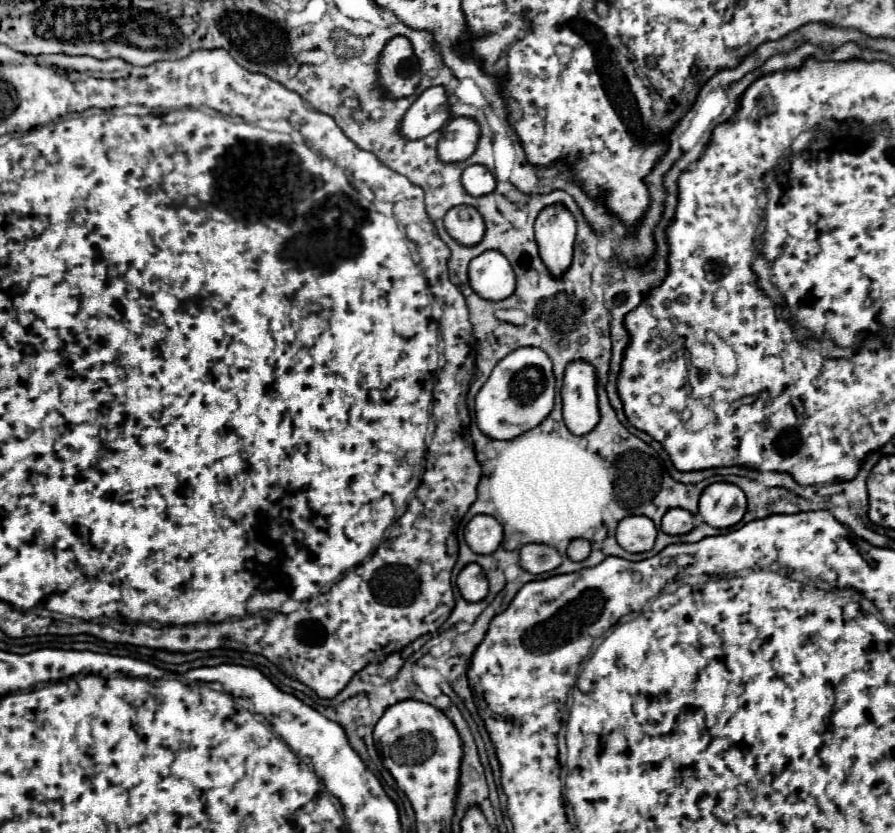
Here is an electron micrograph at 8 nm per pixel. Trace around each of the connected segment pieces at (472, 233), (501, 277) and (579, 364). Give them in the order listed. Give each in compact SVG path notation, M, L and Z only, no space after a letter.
M471 205L451 207L445 215L445 229L461 245L477 245L485 233L483 217Z
M489 249L469 263L469 283L479 297L501 301L513 293L515 273L503 253Z
M573 361L567 365L561 397L563 419L571 433L585 435L599 423L597 377L591 365L585 361Z

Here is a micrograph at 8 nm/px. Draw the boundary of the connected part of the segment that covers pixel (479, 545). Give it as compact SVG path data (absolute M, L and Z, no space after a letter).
M475 515L465 525L465 541L471 551L487 555L493 553L503 539L503 527L491 515Z

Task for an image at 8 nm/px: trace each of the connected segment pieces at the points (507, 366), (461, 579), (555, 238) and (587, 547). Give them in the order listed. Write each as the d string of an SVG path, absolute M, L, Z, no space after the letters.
M519 347L503 357L475 397L479 429L491 439L513 439L537 427L553 409L555 377L551 359L537 347Z
M469 563L461 569L457 577L457 587L465 601L481 601L487 595L487 579L477 563Z
M561 203L545 207L535 219L535 239L537 239L539 253L545 261L545 265L551 269L551 275L559 277L559 273L563 273L563 269L567 269L567 265L571 265L571 257L573 257L573 245L575 245L575 217L573 217L573 213Z
M573 539L567 547L567 557L573 561L583 561L591 553L591 543L587 539Z

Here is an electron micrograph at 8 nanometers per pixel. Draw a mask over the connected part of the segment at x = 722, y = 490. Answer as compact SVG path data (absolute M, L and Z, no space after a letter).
M711 483L699 497L699 515L715 529L727 529L739 523L745 515L745 493L733 483Z

